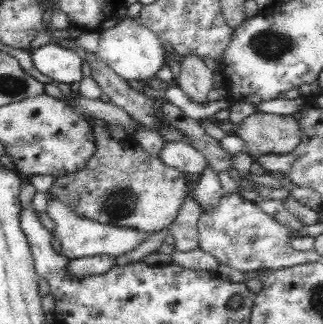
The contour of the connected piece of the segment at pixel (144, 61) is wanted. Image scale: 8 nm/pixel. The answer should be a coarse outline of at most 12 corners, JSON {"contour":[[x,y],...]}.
{"contour":[[128,16],[103,31],[99,58],[121,78],[145,80],[166,56],[149,27]]}

